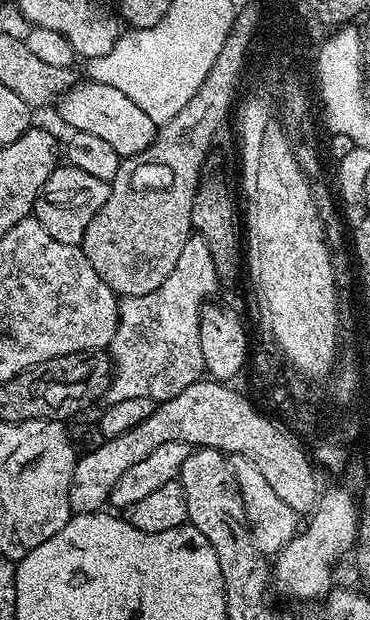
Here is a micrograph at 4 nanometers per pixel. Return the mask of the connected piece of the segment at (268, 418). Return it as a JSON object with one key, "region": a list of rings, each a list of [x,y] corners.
{"region":[[[210,377],[198,379],[193,385],[189,385],[189,389],[181,389],[181,393],[177,393],[177,397],[162,400],[156,406],[155,411],[149,413],[149,417],[145,417],[145,421],[141,421],[141,425],[133,425],[133,429],[129,429],[129,433],[121,433],[121,437],[103,439],[100,447],[93,448],[88,455],[80,454],[75,460],[73,481],[69,485],[69,505],[72,512],[76,515],[84,515],[90,511],[106,508],[113,493],[113,485],[117,485],[117,481],[121,481],[122,475],[131,466],[137,465],[137,461],[149,457],[149,453],[153,453],[153,449],[157,449],[169,441],[189,443],[192,448],[212,447],[228,456],[245,457],[249,461],[253,461],[253,465],[257,465],[257,469],[261,469],[261,473],[265,473],[265,481],[269,481],[269,486],[277,492],[277,497],[281,497],[281,501],[285,501],[285,505],[289,505],[289,509],[293,509],[297,513],[314,512],[321,494],[321,486],[319,487],[319,479],[315,476],[317,467],[308,448],[306,451],[299,444],[301,439],[296,432],[280,425],[270,414],[260,410],[244,392],[243,395],[239,391],[234,391],[226,382],[216,381]]]}

